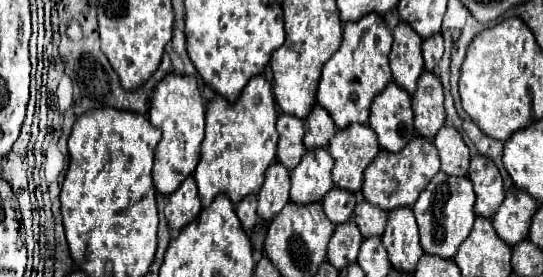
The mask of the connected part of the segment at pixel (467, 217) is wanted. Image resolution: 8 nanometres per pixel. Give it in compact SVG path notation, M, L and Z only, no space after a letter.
M438 172L428 186L422 190L420 198L414 204L414 216L420 228L420 244L426 254L434 254L440 258L452 258L458 250L458 246L466 240L466 236L472 230L472 224L476 220L474 214L474 190L472 182L456 176L448 176L444 172Z

